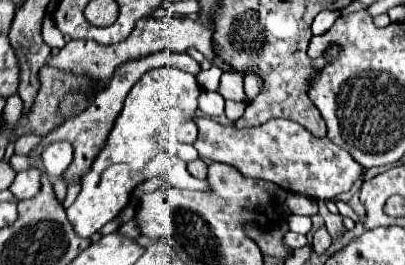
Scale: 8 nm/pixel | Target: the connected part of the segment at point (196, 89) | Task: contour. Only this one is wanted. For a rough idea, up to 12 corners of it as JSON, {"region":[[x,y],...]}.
{"region":[[153,68],[127,94],[67,218],[81,238],[159,176],[207,190],[177,156],[173,124],[201,86]]}

